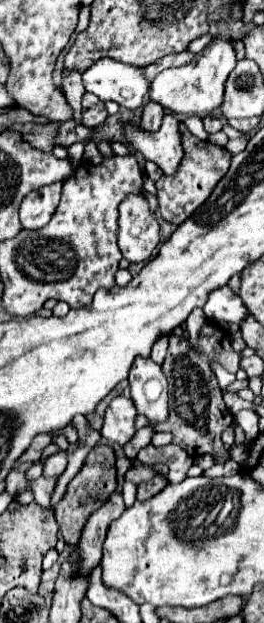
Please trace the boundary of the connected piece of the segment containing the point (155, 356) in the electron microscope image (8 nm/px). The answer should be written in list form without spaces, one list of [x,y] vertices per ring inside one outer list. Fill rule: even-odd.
[[[160,337],[158,343],[152,347],[150,359],[152,359],[154,363],[162,365],[162,361],[164,361],[164,357],[166,357],[166,349],[168,349],[168,337]]]

